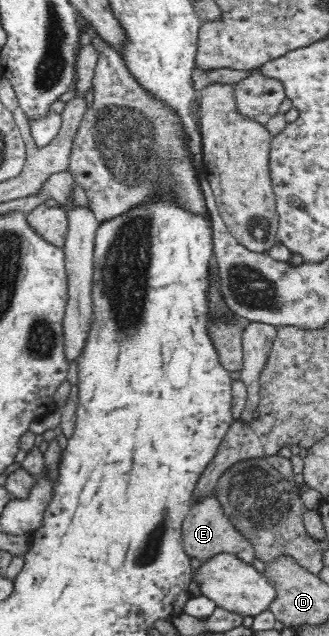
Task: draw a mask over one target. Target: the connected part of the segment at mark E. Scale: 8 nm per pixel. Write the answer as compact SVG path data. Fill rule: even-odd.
M211 494L211 498L192 504L191 510L182 524L183 548L186 555L192 559L207 563L217 554L233 554L249 565L258 560L255 547L230 523L224 515L220 502Z

